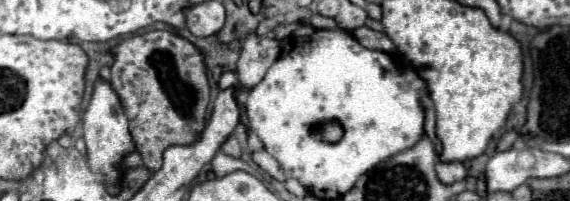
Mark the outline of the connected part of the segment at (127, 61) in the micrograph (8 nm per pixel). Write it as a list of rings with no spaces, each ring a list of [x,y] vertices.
[[[148,31],[122,39],[110,53],[114,55],[110,85],[118,91],[136,151],[142,155],[144,167],[158,171],[162,155],[170,145],[192,145],[206,127],[210,83],[204,53],[192,41],[172,31]]]

